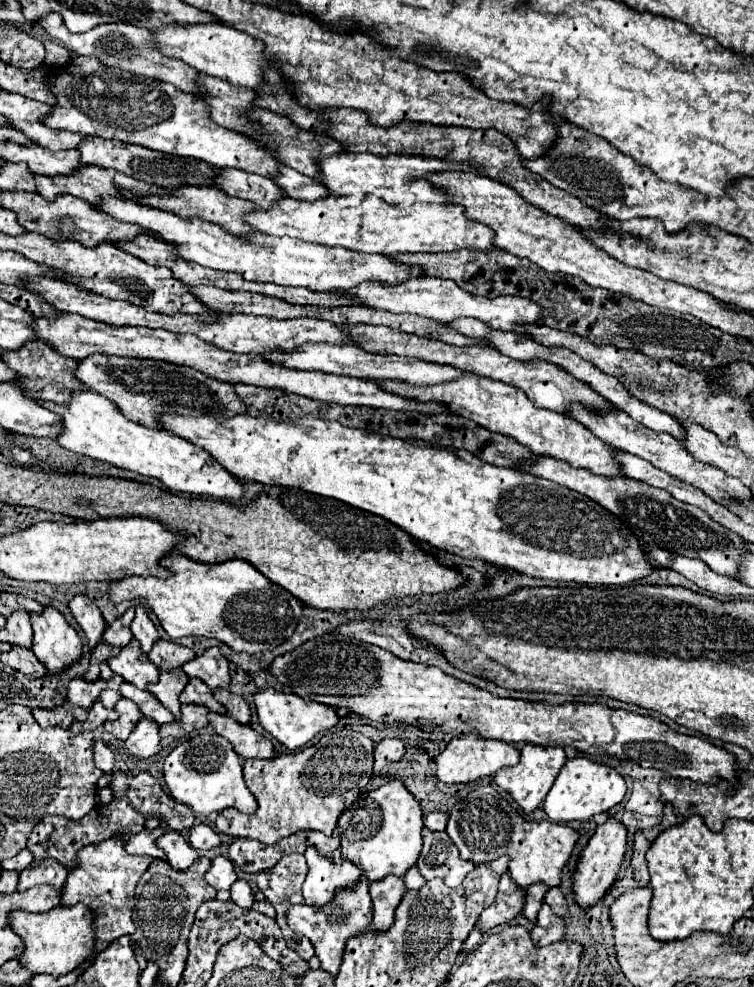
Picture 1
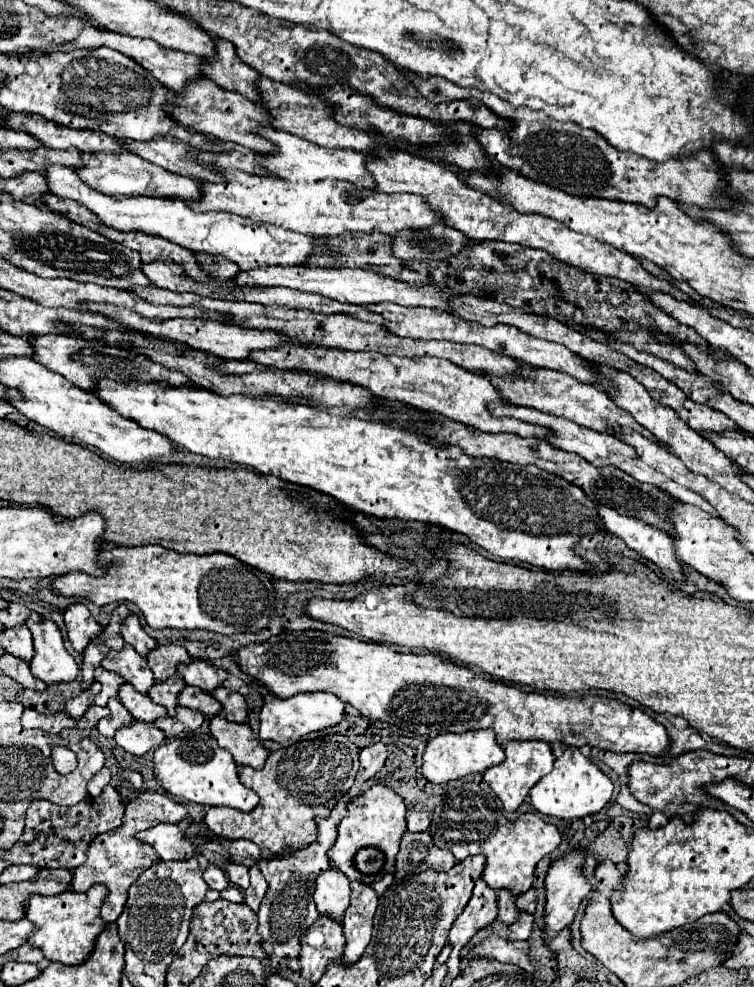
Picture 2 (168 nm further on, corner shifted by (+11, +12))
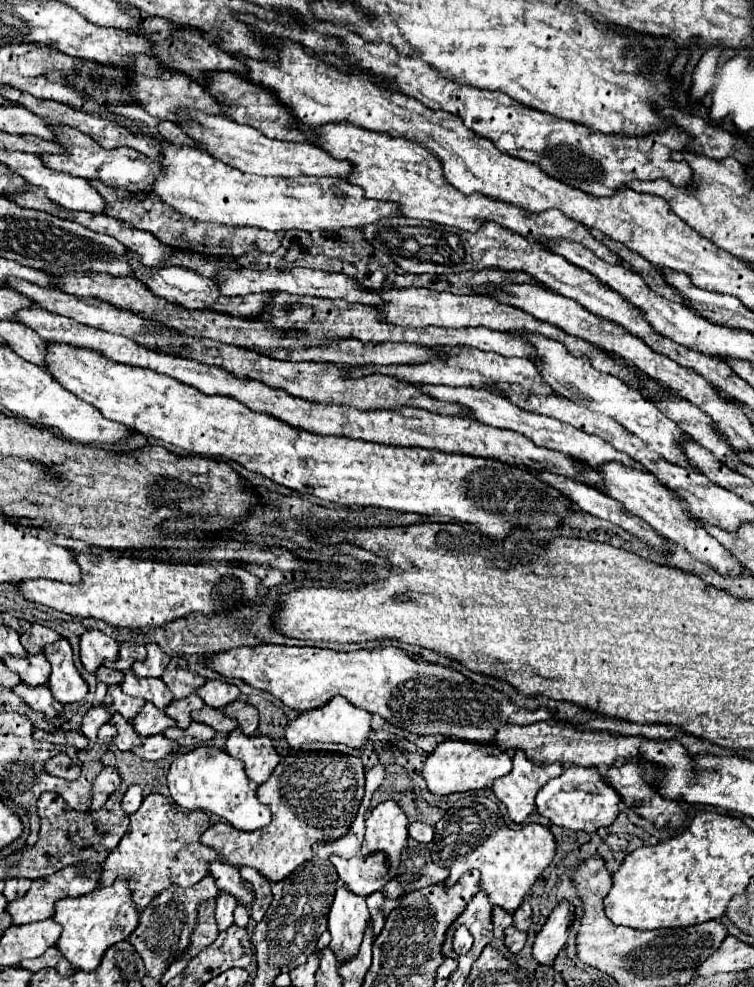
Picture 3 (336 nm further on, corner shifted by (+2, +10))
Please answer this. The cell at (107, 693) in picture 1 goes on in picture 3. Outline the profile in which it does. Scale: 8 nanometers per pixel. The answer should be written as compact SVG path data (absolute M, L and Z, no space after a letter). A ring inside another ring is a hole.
M110 685L108 695L112 697L112 705L108 707L108 713L122 713L128 717L128 721L138 713L138 709L142 705L140 699L134 699L134 697L122 693L122 689L118 685Z

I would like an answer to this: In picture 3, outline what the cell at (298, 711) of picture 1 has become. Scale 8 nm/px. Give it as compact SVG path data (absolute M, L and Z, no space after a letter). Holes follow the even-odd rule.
M338 695L338 697L330 699L328 703L324 703L322 707L304 711L296 719L288 721L286 741L292 747L322 741L322 743L344 743L352 749L358 749L368 739L368 733L370 733L370 713L358 709L356 705L352 705L350 701L346 701L344 697Z

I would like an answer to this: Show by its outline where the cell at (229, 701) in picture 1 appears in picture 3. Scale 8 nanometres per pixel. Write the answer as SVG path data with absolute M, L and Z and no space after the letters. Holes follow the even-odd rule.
M236 699L234 703L226 705L222 711L224 711L228 717L232 717L232 719L238 721L238 727L240 727L242 733L246 733L246 735L256 735L256 727L258 727L258 711L256 711L254 705Z

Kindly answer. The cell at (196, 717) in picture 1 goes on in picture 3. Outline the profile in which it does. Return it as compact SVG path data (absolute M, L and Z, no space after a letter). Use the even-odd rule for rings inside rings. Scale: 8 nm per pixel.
M192 721L190 727L186 729L186 735L180 739L180 745L182 745L182 747L198 747L198 745L202 745L206 739L212 739L214 733L216 733L216 731L210 729L210 725L202 725L202 723Z

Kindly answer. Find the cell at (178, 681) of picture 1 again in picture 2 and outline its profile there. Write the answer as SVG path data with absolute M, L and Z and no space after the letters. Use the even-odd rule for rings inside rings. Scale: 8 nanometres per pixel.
M173 675L173 679L167 679L165 683L157 683L155 687L151 687L149 697L153 703L163 705L171 717L175 717L177 697L183 687L185 687L185 681L181 679L181 675Z

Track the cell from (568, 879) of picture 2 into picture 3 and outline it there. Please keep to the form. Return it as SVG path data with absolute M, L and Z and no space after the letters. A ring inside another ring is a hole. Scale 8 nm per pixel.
M566 899L558 903L558 907L550 913L546 925L538 931L532 955L542 965L552 965L558 951L568 941L568 931L574 921L574 905Z

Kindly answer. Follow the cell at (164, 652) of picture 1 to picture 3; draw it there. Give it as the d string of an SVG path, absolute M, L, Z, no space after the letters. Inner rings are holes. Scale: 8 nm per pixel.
M180 655L172 657L164 675L162 675L164 683L168 685L168 689L174 693L174 699L182 699L190 693L194 693L200 685L204 685L204 677L200 677L198 673L194 673L188 665L188 661Z

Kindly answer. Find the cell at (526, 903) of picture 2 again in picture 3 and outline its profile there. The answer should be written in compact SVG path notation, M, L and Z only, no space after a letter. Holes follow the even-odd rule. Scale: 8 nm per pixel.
M524 901L516 911L514 911L514 927L520 931L526 931L532 925L532 907L528 901Z

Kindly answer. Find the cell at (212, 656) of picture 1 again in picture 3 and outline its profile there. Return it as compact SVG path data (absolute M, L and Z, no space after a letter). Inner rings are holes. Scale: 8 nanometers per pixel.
M210 679L206 681L202 687L198 687L196 691L206 705L210 707L216 707L216 709L222 709L224 705L236 701L240 697L240 691L236 685L230 685L230 683L224 683L220 679Z

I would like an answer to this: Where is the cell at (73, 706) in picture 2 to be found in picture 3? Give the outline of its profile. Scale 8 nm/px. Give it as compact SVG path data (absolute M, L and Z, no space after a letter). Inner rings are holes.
M104 705L92 707L92 709L88 709L88 711L84 713L80 731L88 737L88 741L90 741L90 743L94 743L94 741L96 741L96 733L98 733L100 725L102 725L102 723L106 723L106 721L110 721L110 715L108 715L106 707L104 707Z

